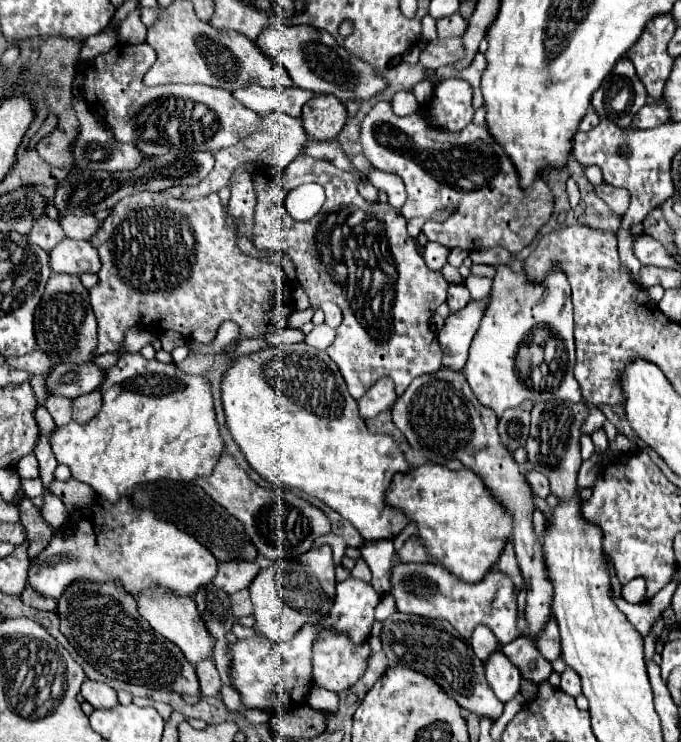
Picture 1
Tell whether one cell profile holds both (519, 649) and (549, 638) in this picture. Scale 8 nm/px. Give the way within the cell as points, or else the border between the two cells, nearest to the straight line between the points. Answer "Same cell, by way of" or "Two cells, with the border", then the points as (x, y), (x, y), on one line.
Two cells, with the border (534, 639), (535, 646), (537, 647), (537, 650), (541, 653), (541, 656), (543, 656), (543, 658), (546, 658), (551, 663)

